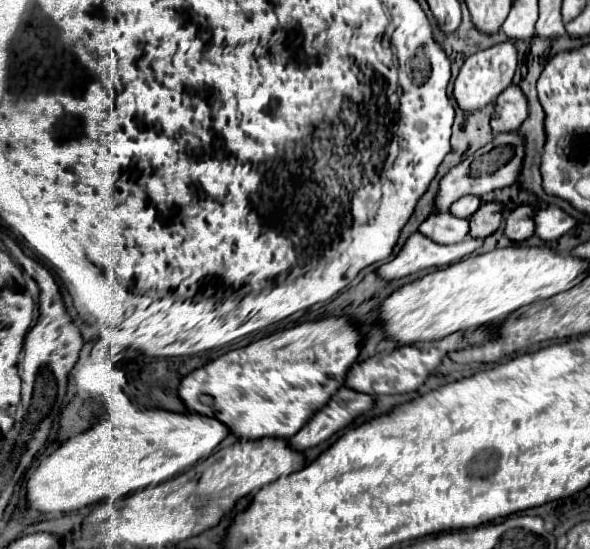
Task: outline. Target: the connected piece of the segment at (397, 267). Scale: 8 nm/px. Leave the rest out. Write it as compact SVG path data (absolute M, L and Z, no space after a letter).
M413 232L401 246L399 254L391 262L381 264L375 272L383 280L395 280L395 278L403 278L403 276L415 274L425 268L449 266L449 264L461 260L463 256L473 254L481 244L483 244L483 240L469 236L463 242L445 246L445 244L437 244L437 242L429 240L421 232Z

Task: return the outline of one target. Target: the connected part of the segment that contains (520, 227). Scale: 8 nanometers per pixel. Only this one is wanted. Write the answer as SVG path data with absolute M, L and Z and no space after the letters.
M519 206L505 220L503 234L511 242L523 242L529 236L533 236L533 228L535 228L535 224L533 224L533 208L531 206Z

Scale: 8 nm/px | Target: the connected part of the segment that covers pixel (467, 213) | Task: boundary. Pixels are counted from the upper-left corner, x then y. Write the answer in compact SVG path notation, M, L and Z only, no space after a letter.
M463 196L463 198L459 198L457 202L451 204L449 212L457 218L471 218L479 206L481 206L479 196Z

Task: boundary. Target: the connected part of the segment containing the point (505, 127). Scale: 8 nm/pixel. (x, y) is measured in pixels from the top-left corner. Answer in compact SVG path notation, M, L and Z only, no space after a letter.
M509 86L495 102L495 112L491 116L493 134L519 130L521 122L527 118L527 100L519 86Z

